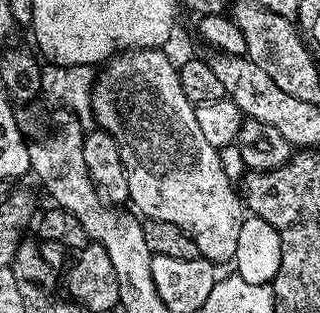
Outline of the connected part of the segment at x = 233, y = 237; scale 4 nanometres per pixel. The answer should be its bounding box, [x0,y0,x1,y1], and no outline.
[91,48,243,264]

